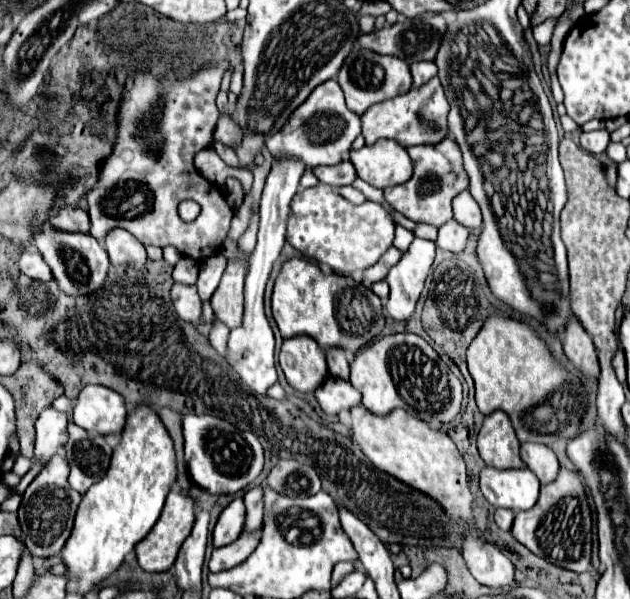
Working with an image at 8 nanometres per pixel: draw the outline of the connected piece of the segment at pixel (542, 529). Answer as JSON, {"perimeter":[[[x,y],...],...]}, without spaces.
{"perimeter":[[[561,469],[553,483],[541,485],[539,501],[533,509],[515,515],[511,529],[513,537],[521,541],[531,553],[549,559],[563,569],[585,573],[591,569],[591,511],[585,495],[585,485],[575,471]]]}

